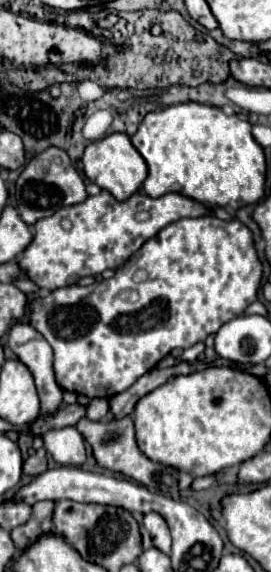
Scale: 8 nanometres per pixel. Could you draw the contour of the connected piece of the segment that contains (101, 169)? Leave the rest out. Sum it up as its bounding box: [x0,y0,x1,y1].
[82,133,148,201]

